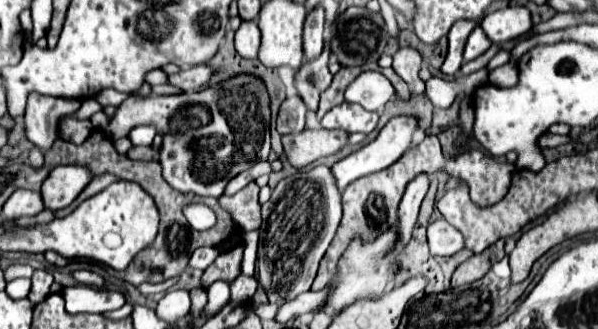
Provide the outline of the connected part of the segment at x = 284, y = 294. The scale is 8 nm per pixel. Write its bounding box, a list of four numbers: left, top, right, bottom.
[258,164,342,306]

